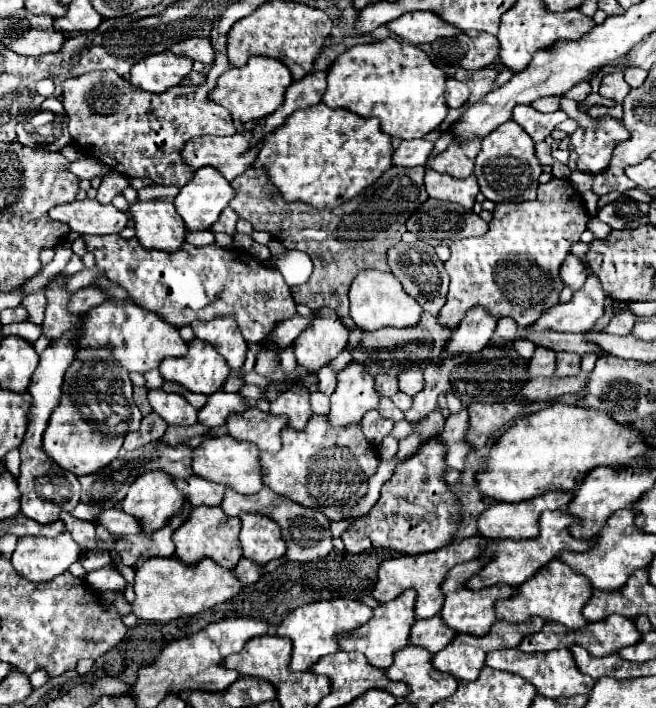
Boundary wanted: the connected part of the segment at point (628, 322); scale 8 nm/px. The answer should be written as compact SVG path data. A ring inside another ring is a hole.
M620 310L620 312L602 328L602 332L606 332L606 334L616 334L616 336L626 336L626 334L630 334L634 322L636 322L636 316L634 316L632 312Z

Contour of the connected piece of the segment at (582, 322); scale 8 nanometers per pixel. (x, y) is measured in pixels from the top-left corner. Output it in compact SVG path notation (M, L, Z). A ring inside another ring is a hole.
M588 276L580 292L574 294L574 298L566 304L556 304L536 324L532 324L530 332L584 332L594 326L594 322L604 314L604 292L600 288L600 280L596 276Z

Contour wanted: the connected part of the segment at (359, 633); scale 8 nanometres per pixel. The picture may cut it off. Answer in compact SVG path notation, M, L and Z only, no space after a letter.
M406 590L406 592L402 592L398 598L380 604L380 606L374 610L374 616L372 616L372 620L370 620L368 624L356 628L354 634L340 638L340 648L346 650L346 652L362 652L362 654L368 658L368 662L370 662L372 666L376 666L376 668L382 668L382 670L390 668L394 654L396 654L398 650L402 650L404 646L408 646L410 628L412 628L412 624L416 622L414 602L416 602L416 592Z

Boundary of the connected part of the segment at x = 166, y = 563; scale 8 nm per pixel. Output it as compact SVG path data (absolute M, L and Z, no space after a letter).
M150 558L136 568L132 614L138 620L150 624L166 624L178 618L190 618L204 610L214 608L236 596L242 584L236 580L232 570L218 566L214 560L200 560L194 566L186 566L178 558Z

